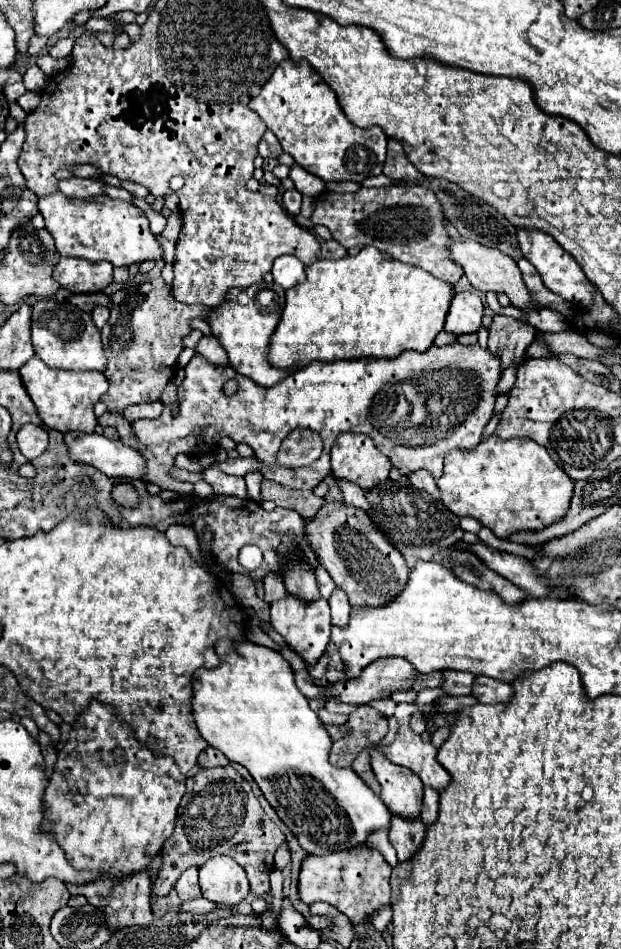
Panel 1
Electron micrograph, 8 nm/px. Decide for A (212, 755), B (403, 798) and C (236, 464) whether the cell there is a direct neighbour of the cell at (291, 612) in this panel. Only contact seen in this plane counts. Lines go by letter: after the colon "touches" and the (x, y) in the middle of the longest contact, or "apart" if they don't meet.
A: apart
B: apart
C: apart

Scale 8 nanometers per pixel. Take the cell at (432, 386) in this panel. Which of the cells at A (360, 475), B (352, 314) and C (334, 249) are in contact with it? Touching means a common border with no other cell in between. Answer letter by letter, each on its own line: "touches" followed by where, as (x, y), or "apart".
A: touches (363, 434)
B: touches (365, 357)
C: apart

